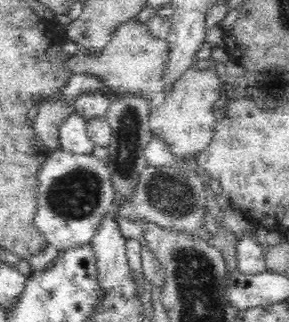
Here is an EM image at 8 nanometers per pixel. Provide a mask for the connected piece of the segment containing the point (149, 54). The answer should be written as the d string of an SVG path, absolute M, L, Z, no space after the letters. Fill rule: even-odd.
M131 17L123 21L111 32L110 39L103 47L83 47L73 56L73 73L87 73L102 79L105 91L112 96L124 93L142 93L153 98L157 93L164 92L161 78L166 60L169 58L169 46L163 39L157 38L148 23Z

